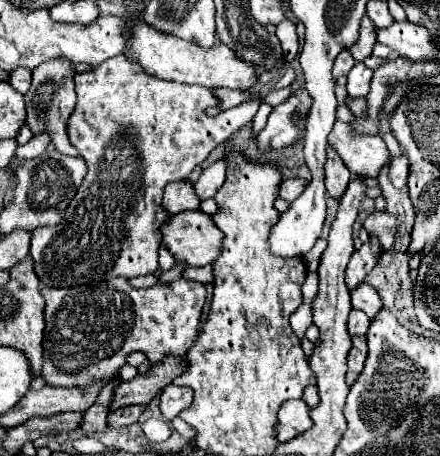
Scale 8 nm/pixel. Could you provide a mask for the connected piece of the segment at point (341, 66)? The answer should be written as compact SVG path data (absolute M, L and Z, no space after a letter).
M347 49L341 51L341 53L337 55L337 59L335 59L335 65L333 65L333 79L341 77L341 75L347 75L353 65L355 65L355 59L351 57L351 53L349 53Z

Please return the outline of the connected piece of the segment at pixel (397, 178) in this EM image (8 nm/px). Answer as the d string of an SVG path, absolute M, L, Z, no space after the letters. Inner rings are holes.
M405 155L401 157L395 157L389 165L389 177L391 177L391 183L401 189L407 185L407 177L409 177L409 161Z

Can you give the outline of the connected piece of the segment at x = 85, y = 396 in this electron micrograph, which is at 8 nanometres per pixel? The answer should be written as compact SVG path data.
M107 381L97 383L93 387L87 387L85 391L65 389L65 387L59 387L59 389L43 387L39 391L29 391L19 401L19 405L15 405L7 413L3 413L1 425L5 429L11 429L15 425L23 425L23 421L27 421L31 417L53 417L63 411L81 411L83 413L95 401L95 397L99 395L99 389L105 383Z

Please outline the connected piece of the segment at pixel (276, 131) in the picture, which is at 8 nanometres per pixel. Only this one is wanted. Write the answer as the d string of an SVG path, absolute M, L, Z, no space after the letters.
M305 89L297 91L285 103L277 105L267 119L265 129L255 139L259 153L269 155L271 151L291 145L291 141L295 141L295 135L297 135L295 117L297 117L297 113L301 113L301 115L307 113L309 107L311 107L311 97Z

